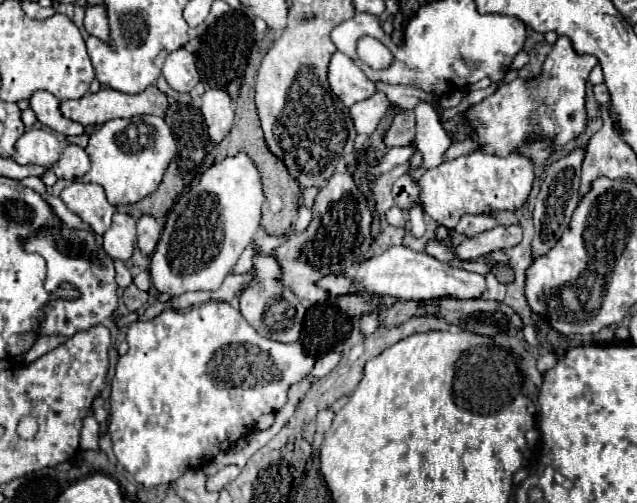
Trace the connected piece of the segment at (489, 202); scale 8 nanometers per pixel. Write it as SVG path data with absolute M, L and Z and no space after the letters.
M474 151L454 161L440 163L438 167L426 171L418 187L420 187L420 201L424 213L436 219L444 227L456 227L460 217L466 213L480 215L486 211L520 209L530 195L532 183L534 183L534 169L528 157L520 153L508 157L494 157Z

